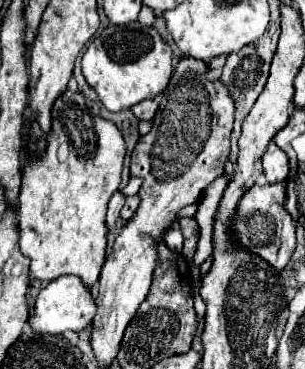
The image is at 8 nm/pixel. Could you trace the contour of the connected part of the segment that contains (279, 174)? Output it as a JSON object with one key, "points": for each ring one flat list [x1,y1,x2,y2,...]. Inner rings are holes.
{"points":[[274,141,270,143,268,151,262,157,262,167,268,183,282,183,288,177,288,157]]}

